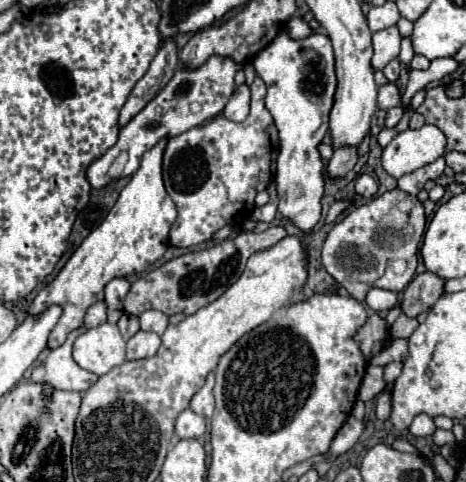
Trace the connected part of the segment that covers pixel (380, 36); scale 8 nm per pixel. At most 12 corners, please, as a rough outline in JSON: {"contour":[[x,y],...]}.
{"contour":[[386,28],[372,34],[372,68],[384,66],[398,58],[398,28]]}

